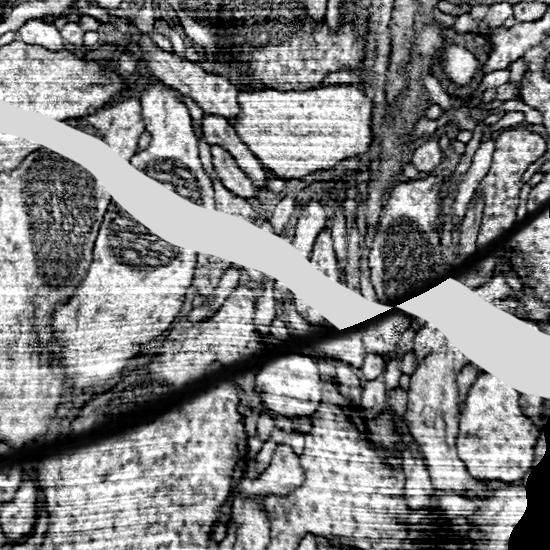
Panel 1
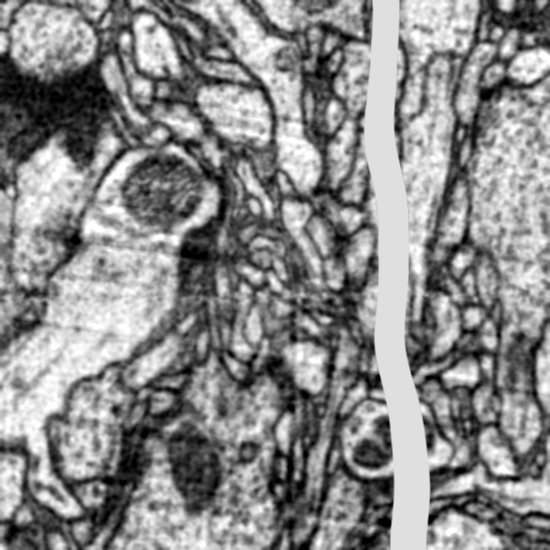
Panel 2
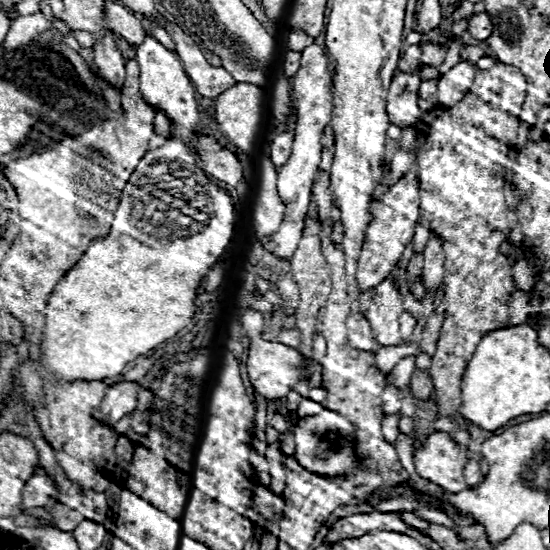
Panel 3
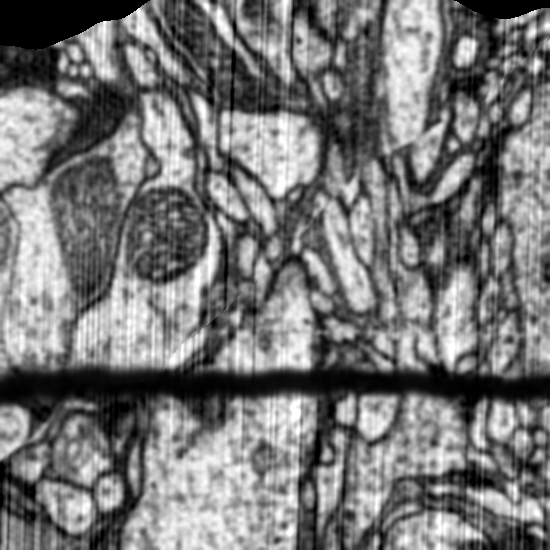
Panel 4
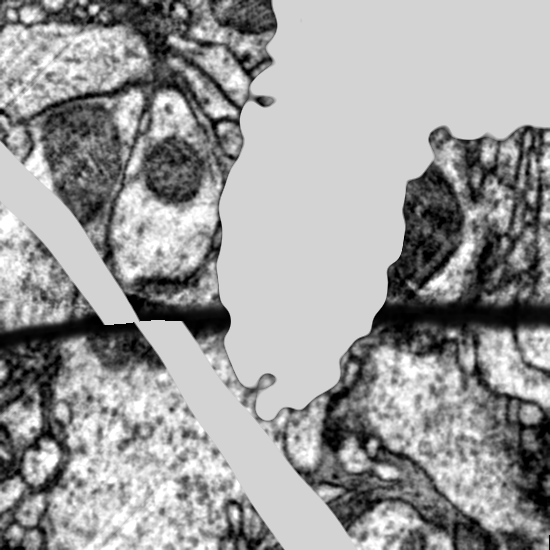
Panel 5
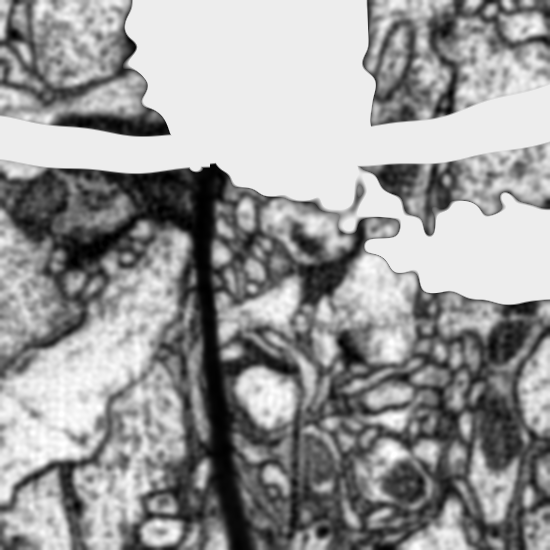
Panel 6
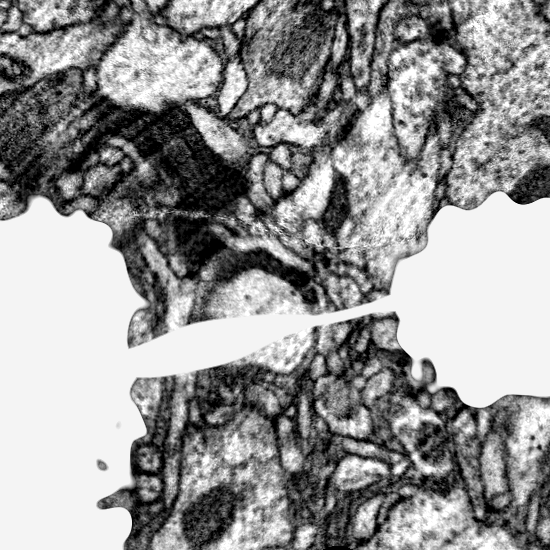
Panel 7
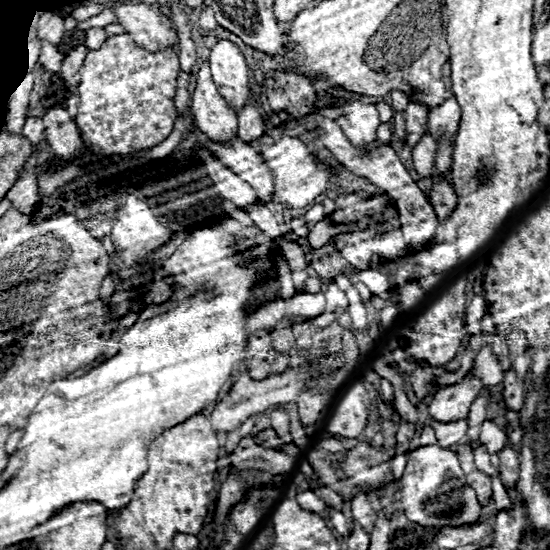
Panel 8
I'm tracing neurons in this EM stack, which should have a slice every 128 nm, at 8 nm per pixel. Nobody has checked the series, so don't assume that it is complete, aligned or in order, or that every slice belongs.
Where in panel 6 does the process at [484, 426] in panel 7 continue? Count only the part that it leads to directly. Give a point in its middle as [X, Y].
[465, 419]

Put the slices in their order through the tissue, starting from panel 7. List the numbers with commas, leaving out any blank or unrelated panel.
7, 6, 8, 2, 3, 4, 1, 5

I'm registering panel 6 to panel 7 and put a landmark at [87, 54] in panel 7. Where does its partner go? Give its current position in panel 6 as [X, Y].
[111, 110]

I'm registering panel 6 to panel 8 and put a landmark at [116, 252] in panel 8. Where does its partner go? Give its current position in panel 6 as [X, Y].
[69, 218]

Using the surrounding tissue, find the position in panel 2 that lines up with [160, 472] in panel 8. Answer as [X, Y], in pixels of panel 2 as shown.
[84, 421]

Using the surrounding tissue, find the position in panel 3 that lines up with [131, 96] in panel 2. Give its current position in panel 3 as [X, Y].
[134, 111]

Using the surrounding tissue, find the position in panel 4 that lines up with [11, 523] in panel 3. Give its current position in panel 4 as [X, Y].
[30, 485]

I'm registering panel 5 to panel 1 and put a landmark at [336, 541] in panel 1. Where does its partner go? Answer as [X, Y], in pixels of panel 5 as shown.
[392, 452]

